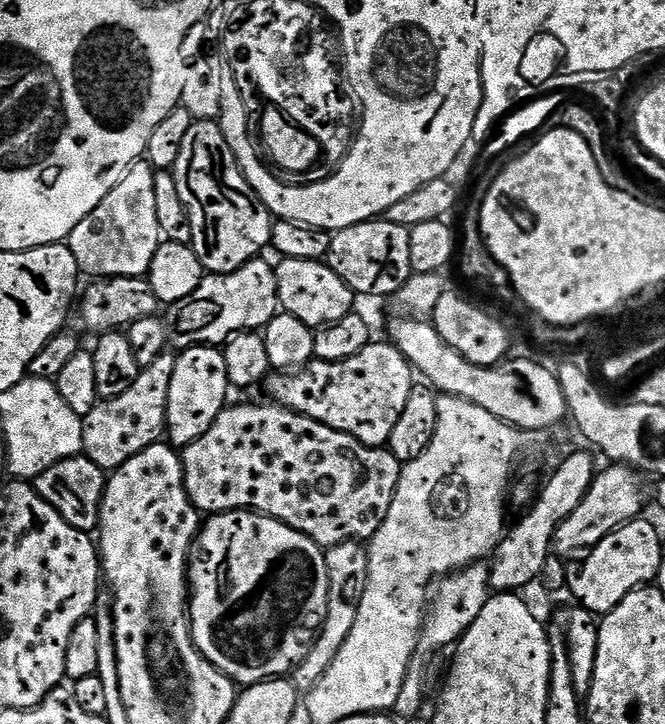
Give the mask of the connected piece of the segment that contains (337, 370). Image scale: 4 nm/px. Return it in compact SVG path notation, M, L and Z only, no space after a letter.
M391 342L383 343L367 344L365 348L358 350L358 354L354 354L354 358L346 358L342 362L313 359L311 364L297 371L269 375L266 381L266 389L268 388L269 394L272 395L269 397L275 403L283 404L298 414L309 416L334 430L350 434L368 448L383 448L387 445L390 434L394 434L394 426L410 399L410 390L414 383L414 369L408 359Z

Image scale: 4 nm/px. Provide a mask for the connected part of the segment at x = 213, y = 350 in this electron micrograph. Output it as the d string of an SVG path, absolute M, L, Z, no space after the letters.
M193 346L176 356L174 378L170 378L170 398L166 402L166 440L173 448L183 450L190 442L202 438L214 418L229 403L230 385L226 358L216 346Z

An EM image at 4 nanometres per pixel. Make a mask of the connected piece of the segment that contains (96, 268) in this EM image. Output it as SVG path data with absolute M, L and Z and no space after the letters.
M141 158L131 164L128 172L121 178L106 198L83 218L66 239L70 254L74 254L74 262L78 262L81 273L88 278L107 278L109 276L147 277L150 262L154 262L154 254L160 249L162 235L158 224L157 211L162 207L162 200L156 197L157 169Z

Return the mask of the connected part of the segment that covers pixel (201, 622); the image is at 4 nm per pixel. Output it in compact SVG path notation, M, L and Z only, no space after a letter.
M218 512L209 515L203 521L200 532L196 535L196 542L192 546L192 555L188 562L188 587L190 599L188 601L188 622L192 626L192 640L196 648L222 674L226 674L237 685L247 686L257 684L263 680L287 677L310 654L314 642L320 637L322 626L326 622L328 613L328 579L326 578L325 549L316 545L306 534L286 526L261 512Z

